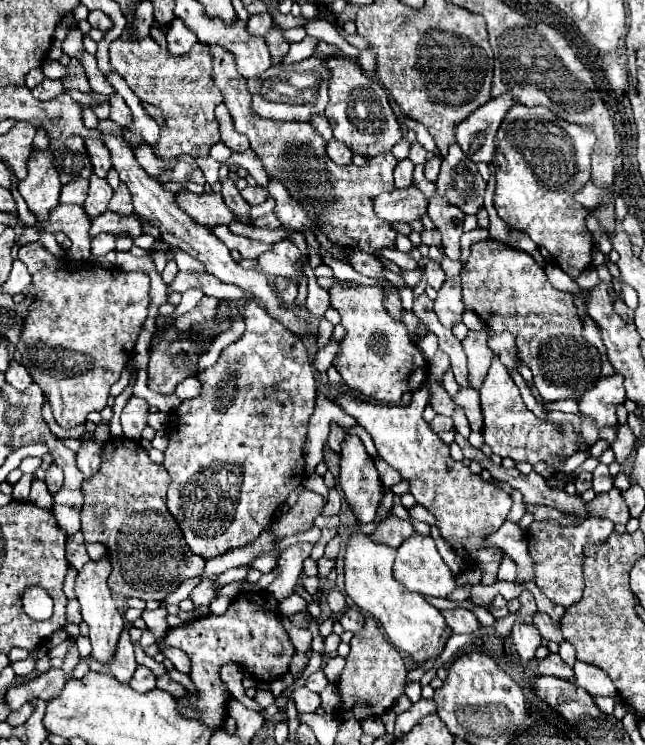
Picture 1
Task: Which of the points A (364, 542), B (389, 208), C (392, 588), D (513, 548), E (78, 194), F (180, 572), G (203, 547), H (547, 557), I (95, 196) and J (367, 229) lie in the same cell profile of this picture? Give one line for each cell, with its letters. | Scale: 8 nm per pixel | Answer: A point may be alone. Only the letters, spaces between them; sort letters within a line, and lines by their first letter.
A C
B
D
E
F
G
H
I
J

